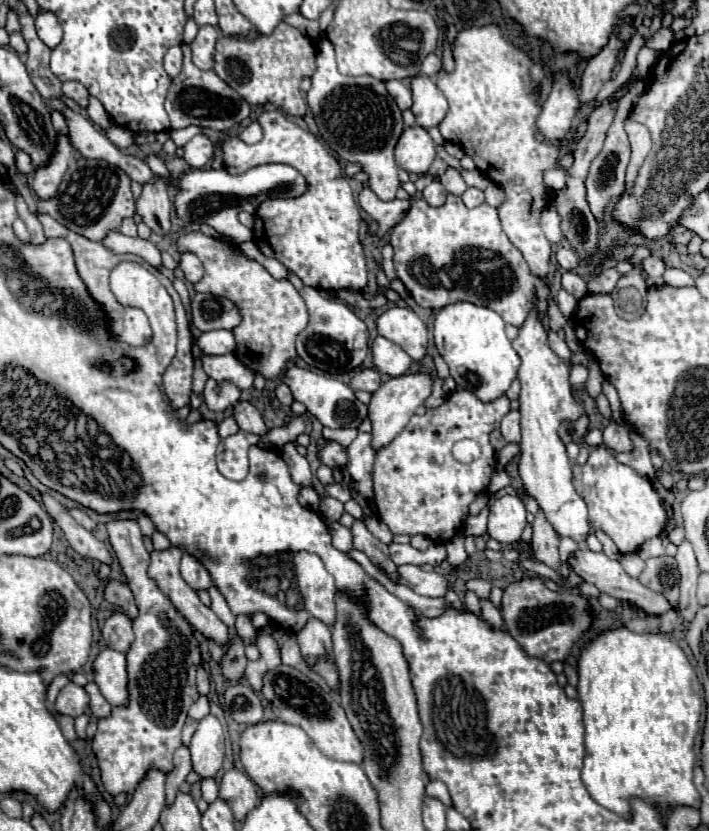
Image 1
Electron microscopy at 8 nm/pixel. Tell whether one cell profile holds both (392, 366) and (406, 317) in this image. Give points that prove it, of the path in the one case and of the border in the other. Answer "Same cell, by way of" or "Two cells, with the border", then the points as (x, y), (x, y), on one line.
Two cells, with the border (379, 335), (400, 346), (412, 358), (412, 362)

